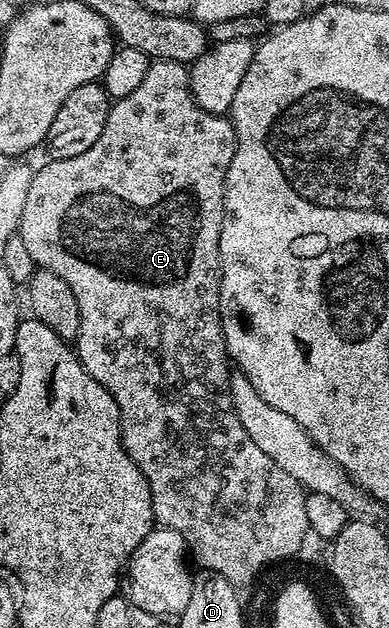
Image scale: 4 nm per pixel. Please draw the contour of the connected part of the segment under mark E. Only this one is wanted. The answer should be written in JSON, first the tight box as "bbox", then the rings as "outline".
{"bbox":[17,59,310,584],"outline":[[[155,59],[150,64],[148,74],[140,86],[128,97],[111,102],[108,121],[100,137],[89,149],[84,149],[80,157],[71,159],[50,159],[39,171],[30,177],[28,197],[24,197],[24,209],[20,213],[17,235],[24,241],[32,261],[41,270],[56,273],[60,281],[68,281],[72,297],[80,309],[80,329],[76,340],[76,354],[93,379],[100,381],[104,389],[116,401],[122,426],[122,444],[132,457],[132,461],[144,473],[144,481],[152,493],[154,522],[159,527],[176,529],[184,537],[189,558],[203,571],[211,571],[224,577],[229,583],[236,584],[250,580],[250,576],[262,567],[266,560],[286,555],[298,545],[298,540],[307,542],[310,526],[308,516],[304,513],[304,501],[307,492],[296,481],[267,457],[248,437],[230,396],[231,364],[226,354],[226,342],[222,332],[220,317],[220,264],[218,246],[226,192],[226,174],[228,165],[236,153],[236,133],[234,125],[226,115],[213,115],[194,100],[190,92],[190,73],[185,63]]]}

